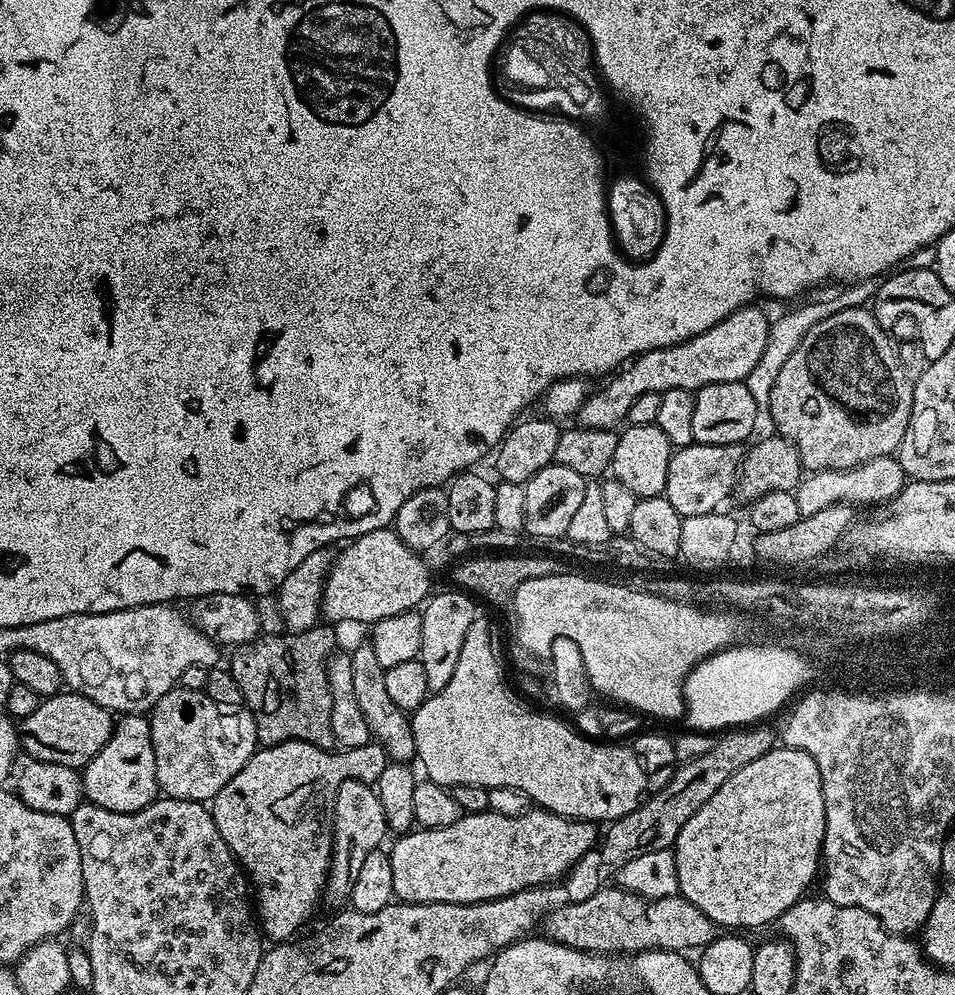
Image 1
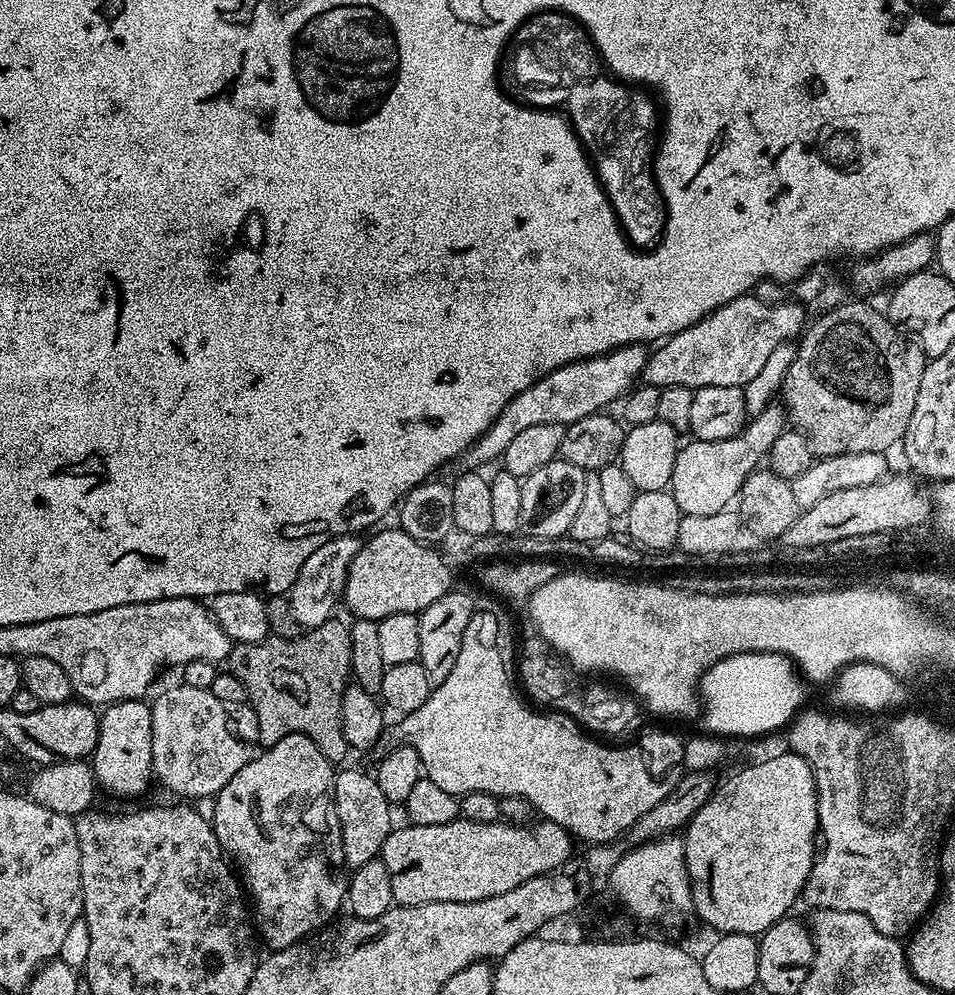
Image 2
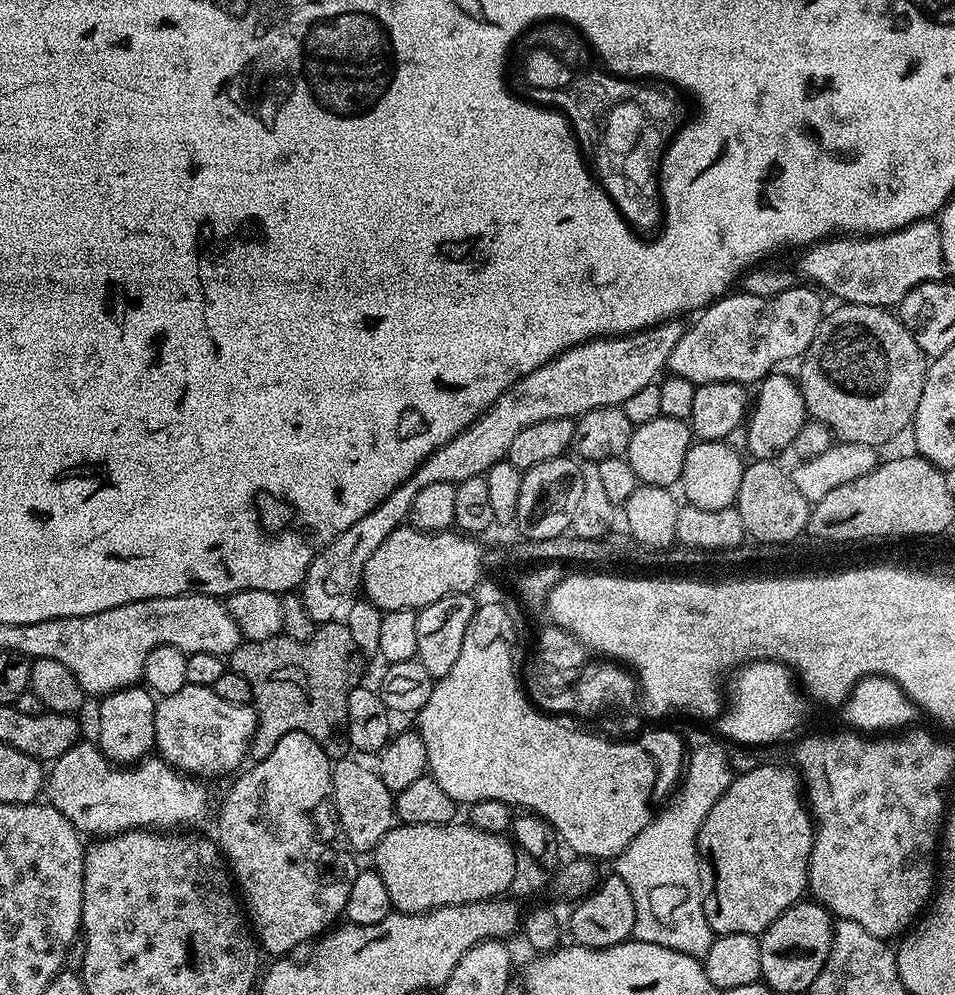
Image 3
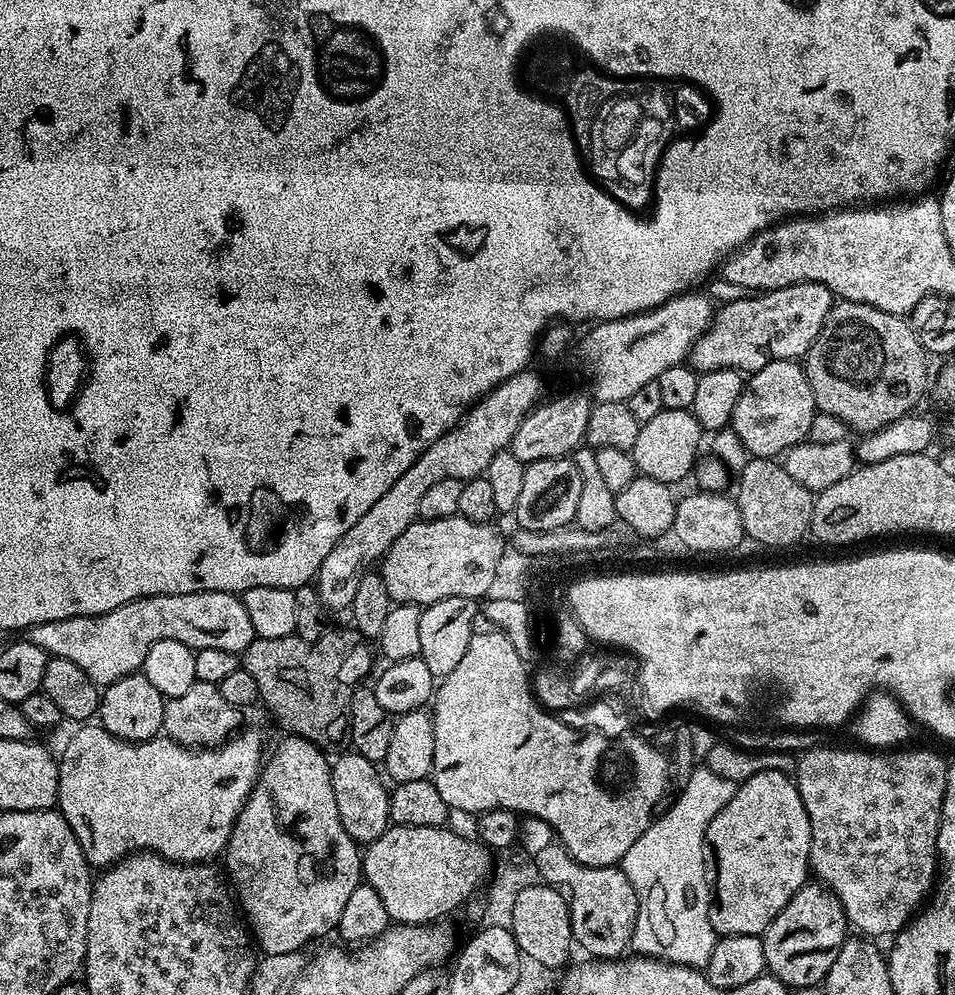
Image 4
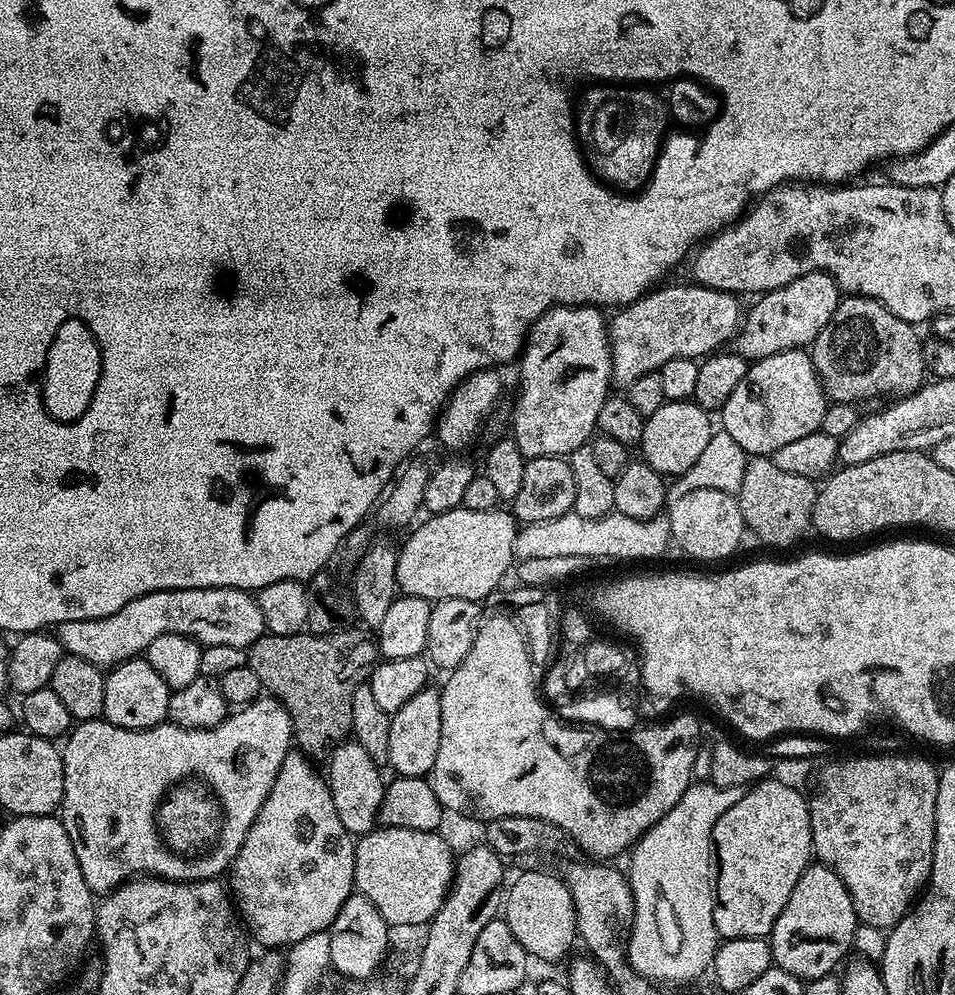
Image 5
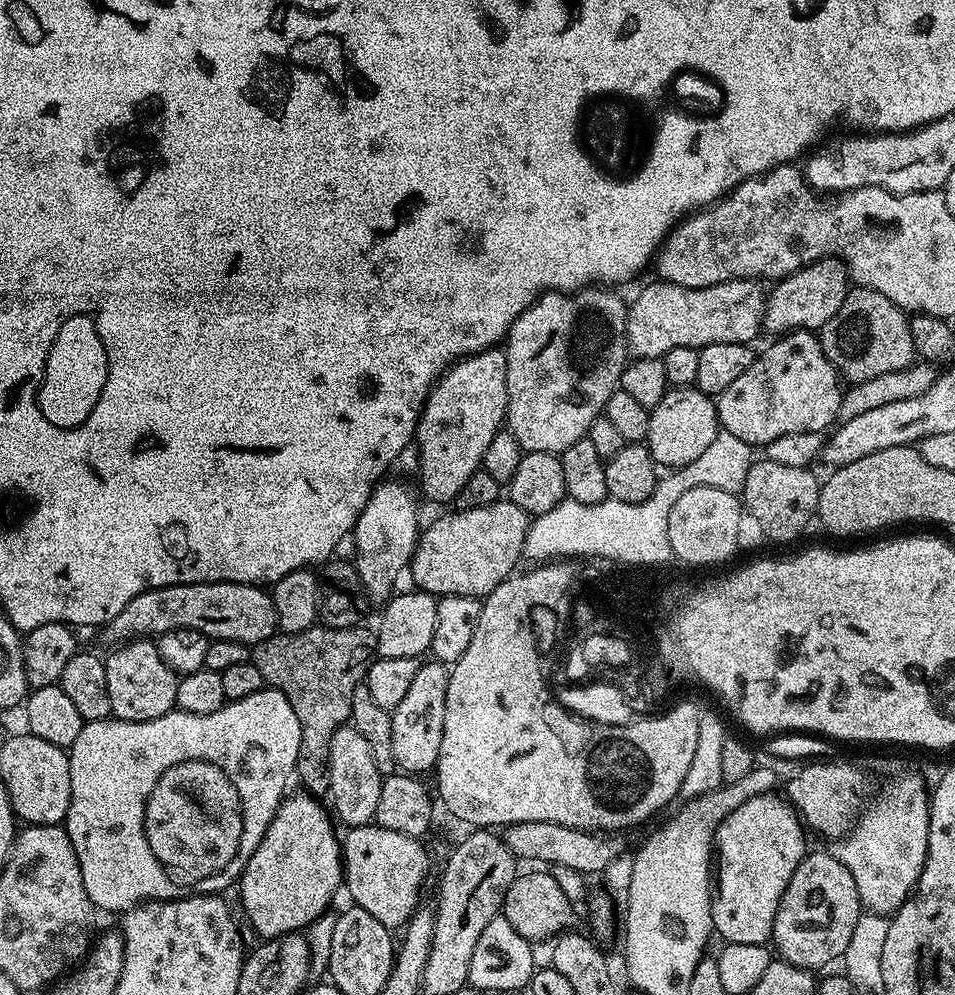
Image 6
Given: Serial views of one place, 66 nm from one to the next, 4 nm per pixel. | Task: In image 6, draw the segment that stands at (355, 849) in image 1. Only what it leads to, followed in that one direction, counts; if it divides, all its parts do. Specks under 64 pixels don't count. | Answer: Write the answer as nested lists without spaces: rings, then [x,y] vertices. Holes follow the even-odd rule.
[[[345,726],[336,731],[334,738],[330,738],[328,790],[330,801],[332,800],[331,811],[335,819],[340,819],[344,826],[357,828],[375,821],[378,794],[382,794],[382,777],[378,766],[374,766],[374,757],[370,754],[366,738],[362,738],[356,728]]]

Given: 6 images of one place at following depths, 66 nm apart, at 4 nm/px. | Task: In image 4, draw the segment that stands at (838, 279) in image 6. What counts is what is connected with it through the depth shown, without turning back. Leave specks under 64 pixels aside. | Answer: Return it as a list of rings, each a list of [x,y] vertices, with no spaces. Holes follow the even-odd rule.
[[[802,280],[798,284],[791,284],[773,292],[761,292],[749,296],[752,296],[749,300],[732,300],[721,312],[719,309],[712,317],[712,325],[705,330],[702,338],[698,338],[698,342],[694,342],[686,360],[697,373],[732,368],[735,372],[751,374],[762,370],[762,366],[775,360],[799,361],[807,356],[810,346],[814,346],[834,303],[829,288],[809,280]]]

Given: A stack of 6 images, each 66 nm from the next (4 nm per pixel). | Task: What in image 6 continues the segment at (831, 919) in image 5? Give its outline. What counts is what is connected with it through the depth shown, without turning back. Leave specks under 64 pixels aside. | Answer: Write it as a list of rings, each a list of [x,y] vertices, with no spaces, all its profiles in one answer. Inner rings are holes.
[[[809,851],[794,870],[794,878],[790,878],[790,886],[786,886],[786,894],[782,894],[782,902],[778,906],[778,914],[774,918],[774,930],[771,943],[776,944],[775,951],[779,959],[790,962],[799,968],[817,970],[827,969],[841,959],[850,946],[850,937],[854,935],[854,926],[858,926],[858,918],[862,915],[862,905],[858,898],[858,886],[854,886],[854,878],[838,858],[834,858],[831,851]]]

